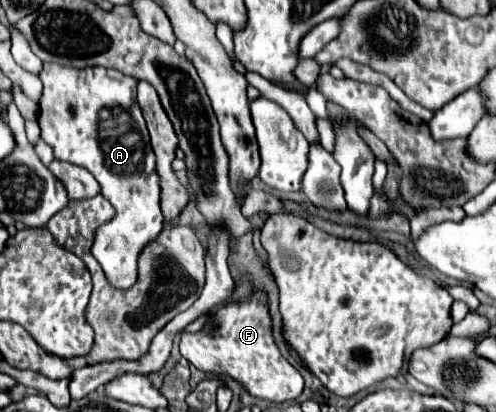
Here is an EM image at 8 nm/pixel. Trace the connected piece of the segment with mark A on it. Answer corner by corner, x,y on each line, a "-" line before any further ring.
44,63
40,71
40,81
44,85
40,97
40,115
38,115
42,139
52,147
54,159
68,161
88,169
94,175
94,179
100,183
102,195
116,209
116,217
96,231
92,255
104,267
106,279
114,287
130,287
136,281
138,253
148,241
156,239
156,235
164,227
164,215
160,211
162,187
156,171
156,155
150,147
146,123
136,103
136,79
126,77
120,71
108,67
76,69
76,67
62,67
58,63

